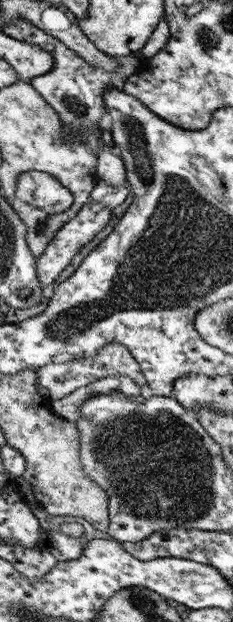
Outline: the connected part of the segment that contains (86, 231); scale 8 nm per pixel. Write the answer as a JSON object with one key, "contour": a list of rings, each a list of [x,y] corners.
{"contour":[[[89,203],[80,210],[71,220],[68,220],[57,232],[55,238],[50,241],[48,248],[44,250],[41,256],[36,259],[36,274],[39,276],[42,287],[47,287],[63,272],[66,266],[71,264],[71,259],[87,242],[89,242],[95,234],[103,230],[109,219],[113,206],[106,206],[101,203]]]}

